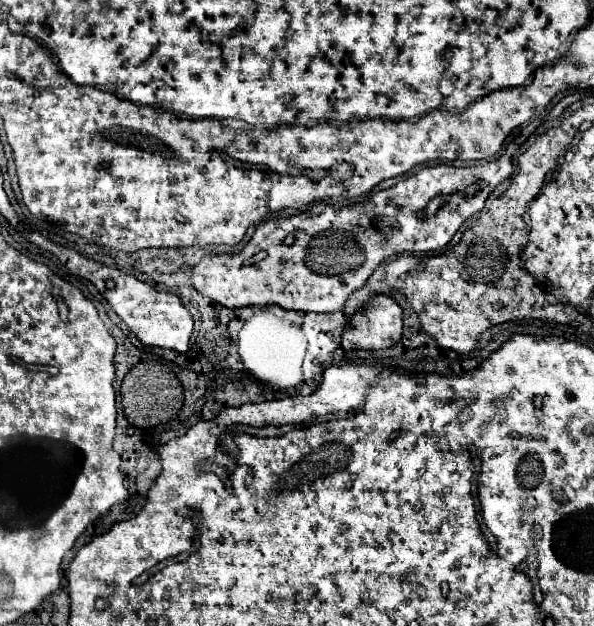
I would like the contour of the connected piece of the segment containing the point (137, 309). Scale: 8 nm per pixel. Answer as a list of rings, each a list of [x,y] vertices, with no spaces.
[[[71,250],[71,254],[73,256],[69,260],[69,270],[75,276],[87,278],[97,286],[97,290],[103,294],[103,298],[111,304],[111,308],[117,312],[117,316],[129,326],[129,330],[141,340],[141,344],[171,348],[175,352],[189,350],[193,320],[191,320],[191,314],[181,304],[179,296],[175,296],[171,292],[159,292],[159,290],[151,288],[149,284],[137,280],[135,276],[121,274],[117,268],[105,268],[103,264],[99,264],[91,258],[85,258],[73,250]]]

